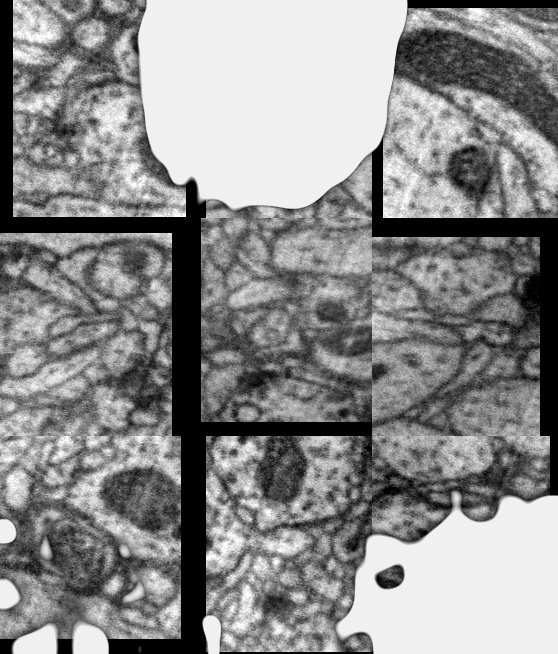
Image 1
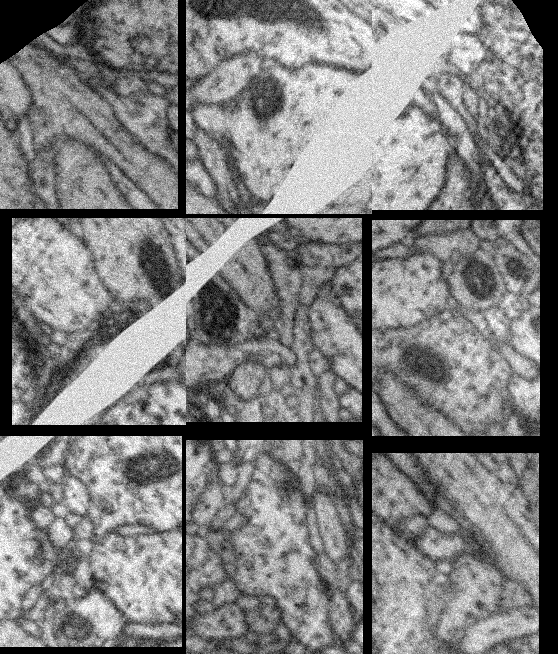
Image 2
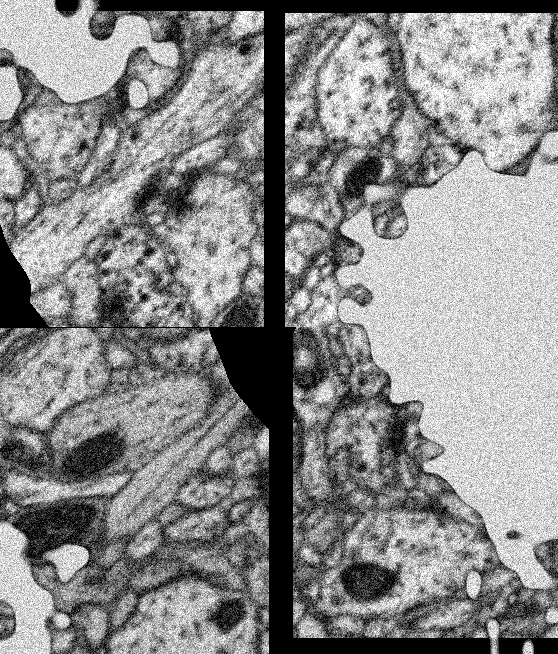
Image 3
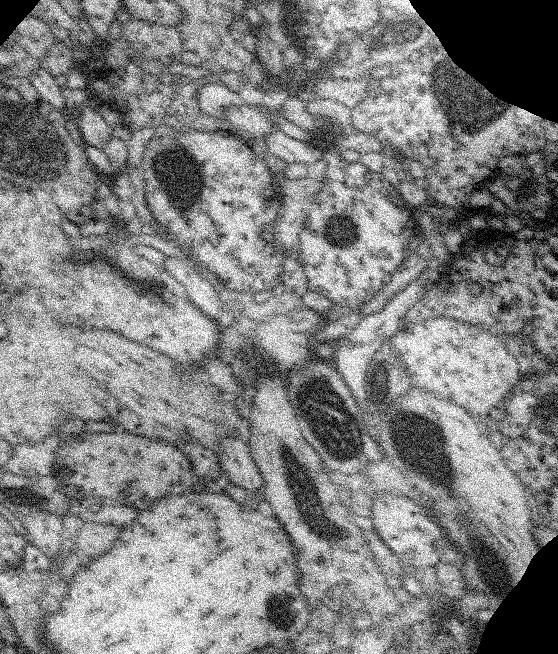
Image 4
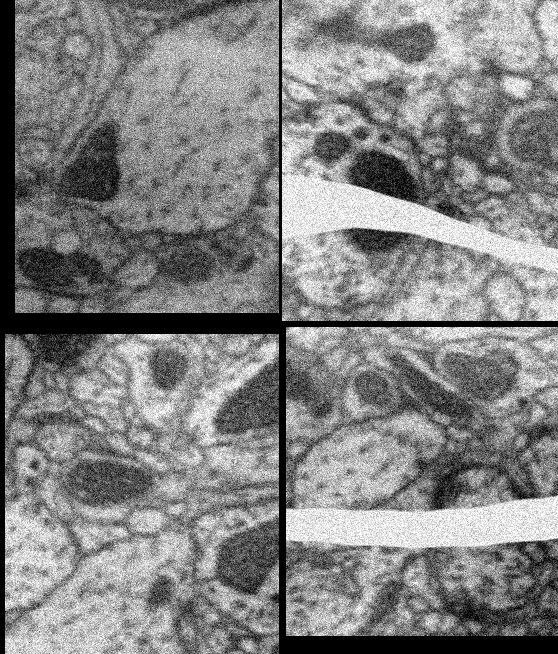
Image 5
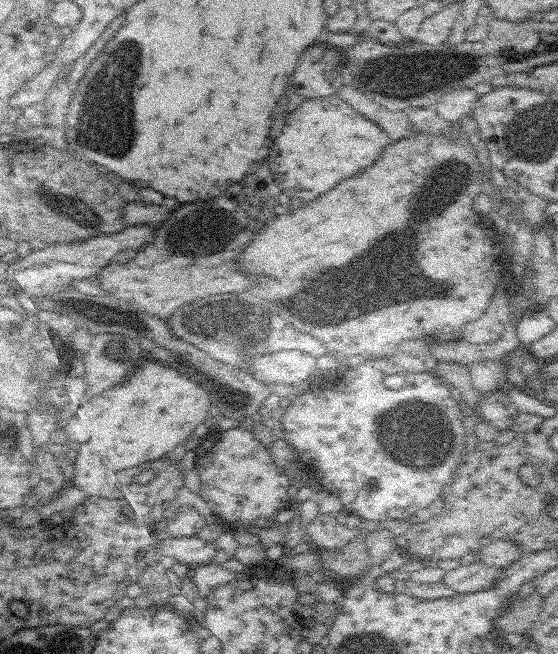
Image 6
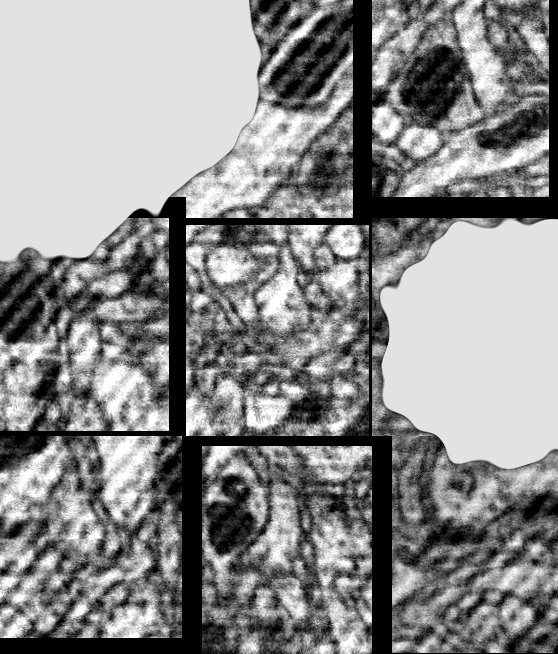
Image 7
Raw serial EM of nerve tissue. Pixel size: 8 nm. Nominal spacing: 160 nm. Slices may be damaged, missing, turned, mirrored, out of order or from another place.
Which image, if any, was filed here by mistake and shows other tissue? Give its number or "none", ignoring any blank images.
7

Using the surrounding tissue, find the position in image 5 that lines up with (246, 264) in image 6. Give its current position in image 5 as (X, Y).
(227, 305)

